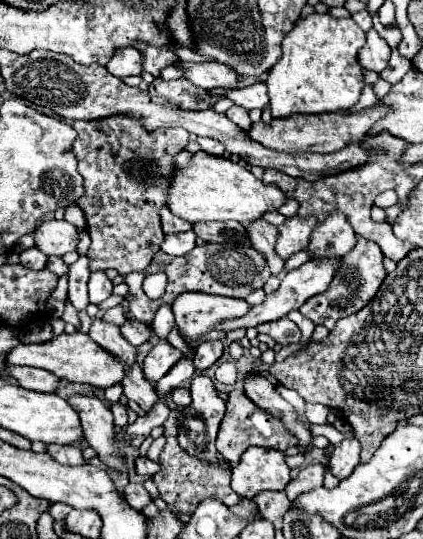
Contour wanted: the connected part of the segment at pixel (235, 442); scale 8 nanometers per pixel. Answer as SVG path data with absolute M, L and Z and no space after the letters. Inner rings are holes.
M232 390L228 392L226 400L226 414L222 418L218 438L216 438L216 448L218 452L232 464L236 466L240 456L244 454L246 448L250 446L264 446L264 448L274 448L274 450L286 450L290 446L296 446L298 438L284 426L282 420L270 416L268 412L260 410L242 390Z

